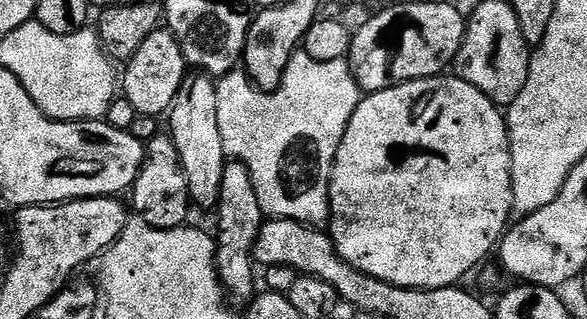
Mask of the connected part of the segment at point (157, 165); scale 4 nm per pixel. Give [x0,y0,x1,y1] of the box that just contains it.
[132,134,192,230]

